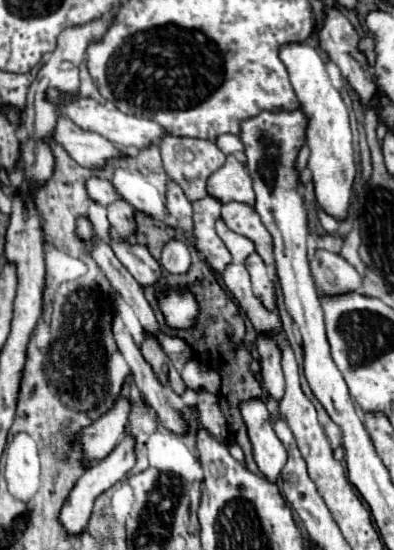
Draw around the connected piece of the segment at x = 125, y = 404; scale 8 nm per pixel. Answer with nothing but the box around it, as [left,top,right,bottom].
[77,375,133,463]

